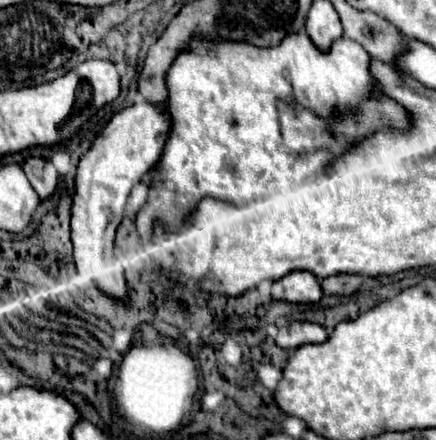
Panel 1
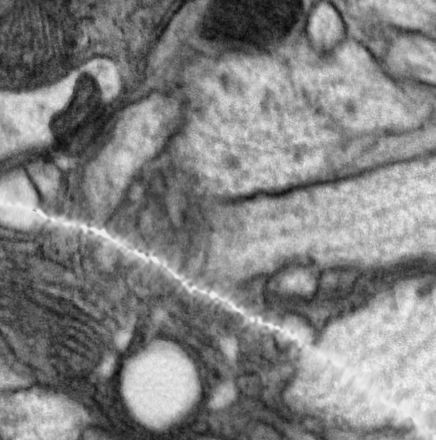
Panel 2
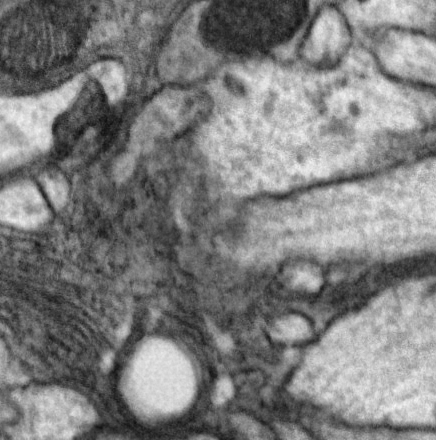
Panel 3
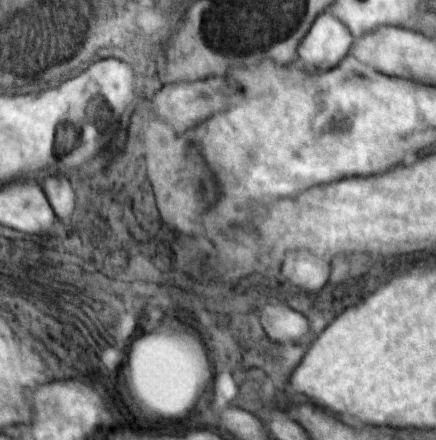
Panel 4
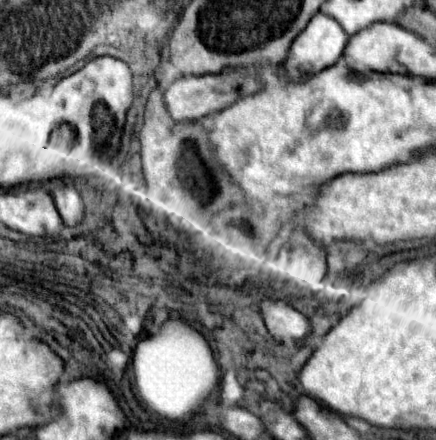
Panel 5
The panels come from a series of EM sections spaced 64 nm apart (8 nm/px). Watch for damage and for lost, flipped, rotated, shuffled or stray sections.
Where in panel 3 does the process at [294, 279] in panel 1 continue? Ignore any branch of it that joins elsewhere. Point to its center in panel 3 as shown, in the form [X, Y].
[300, 275]

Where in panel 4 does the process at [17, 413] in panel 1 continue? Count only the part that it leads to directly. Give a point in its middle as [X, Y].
[69, 416]

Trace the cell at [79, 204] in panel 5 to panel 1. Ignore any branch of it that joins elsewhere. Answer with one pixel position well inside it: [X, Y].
[42, 173]

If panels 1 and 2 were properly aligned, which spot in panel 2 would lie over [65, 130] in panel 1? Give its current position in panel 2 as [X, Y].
[65, 127]

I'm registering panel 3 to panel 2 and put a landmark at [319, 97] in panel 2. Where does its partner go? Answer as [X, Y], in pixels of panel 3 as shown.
[322, 99]

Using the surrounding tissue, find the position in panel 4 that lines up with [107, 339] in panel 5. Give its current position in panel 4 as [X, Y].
[102, 337]

